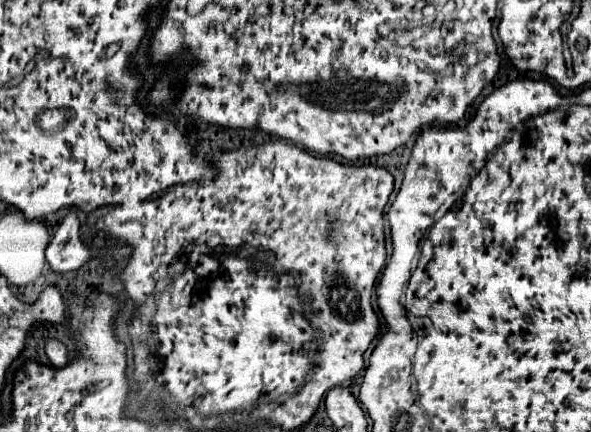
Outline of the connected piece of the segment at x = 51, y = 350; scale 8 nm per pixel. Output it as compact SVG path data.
M49 340L45 346L45 352L55 368L61 368L67 364L67 348L59 340Z

